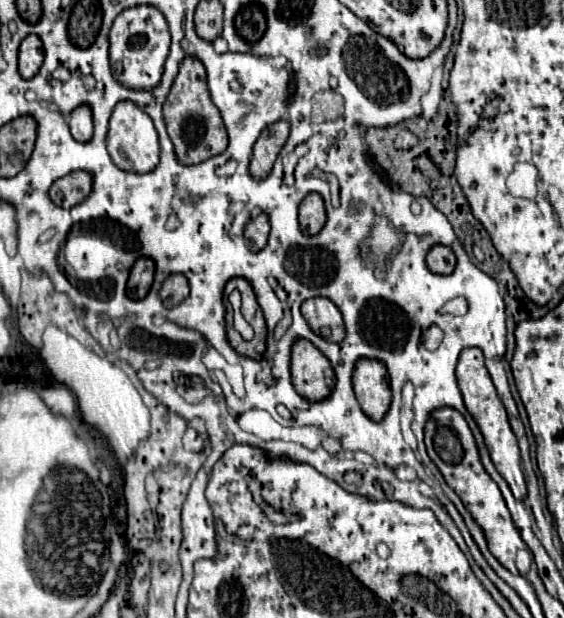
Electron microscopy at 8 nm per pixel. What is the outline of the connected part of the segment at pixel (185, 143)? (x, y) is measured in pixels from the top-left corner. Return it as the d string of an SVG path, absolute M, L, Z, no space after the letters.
M187 55L179 65L179 75L175 77L173 87L163 105L163 117L165 117L167 133L175 145L177 159L181 163L187 165L201 163L227 149L227 129L223 125L219 109L211 101L205 65L193 55Z

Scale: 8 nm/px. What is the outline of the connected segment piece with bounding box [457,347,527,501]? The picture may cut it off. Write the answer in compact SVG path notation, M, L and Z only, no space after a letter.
M471 347L471 349L463 349L461 355L459 355L459 363L457 363L457 383L459 383L459 389L463 393L463 399L465 399L465 407L467 411L473 415L475 423L479 425L483 437L485 437L485 443L487 443L487 449L491 453L491 459L497 467L497 471L501 473L501 477L509 483L513 495L517 501L523 501L527 497L527 485L525 485L525 475L523 475L523 469L521 469L521 459L519 459L519 447L517 447L517 439L509 427L509 419L507 419L507 413L505 413L505 407L495 391L495 385L491 381L491 375L485 367L485 359L483 359L483 351L477 349L477 347Z

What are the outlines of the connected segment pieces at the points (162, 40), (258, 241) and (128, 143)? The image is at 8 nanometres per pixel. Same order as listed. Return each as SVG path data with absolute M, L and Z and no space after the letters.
M135 5L121 11L109 33L109 59L115 79L131 89L151 89L159 85L163 63L169 53L169 27L163 13L153 5Z
M259 213L255 219L251 219L245 225L245 239L247 245L251 247L251 251L259 251L265 247L269 237L269 215L267 213Z
M119 101L113 109L109 119L109 133L107 133L107 151L113 163L125 171L147 173L159 163L159 141L157 131L153 127L151 117L137 107L133 101Z

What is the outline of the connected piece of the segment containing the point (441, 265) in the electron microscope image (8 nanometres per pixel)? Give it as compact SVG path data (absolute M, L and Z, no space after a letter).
M435 245L427 253L427 265L437 275L449 275L455 269L455 253L445 245Z

